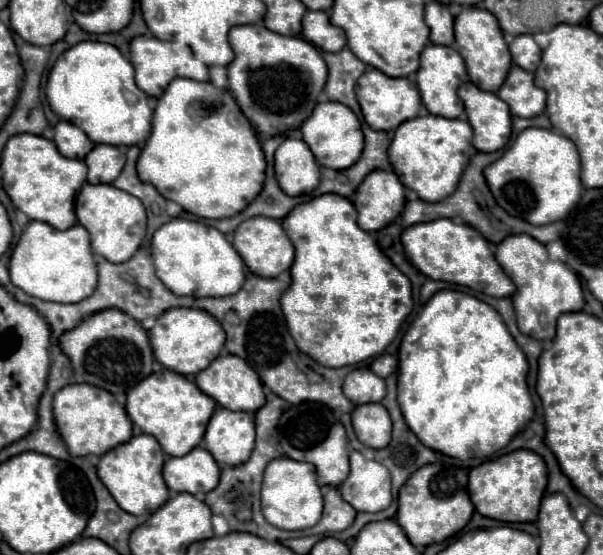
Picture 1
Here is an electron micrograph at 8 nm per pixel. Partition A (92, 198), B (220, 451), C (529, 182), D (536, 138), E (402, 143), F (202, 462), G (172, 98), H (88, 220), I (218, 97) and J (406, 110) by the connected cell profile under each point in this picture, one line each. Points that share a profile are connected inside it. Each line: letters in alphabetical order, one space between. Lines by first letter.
A H
B
C D
E
F
G I
J

